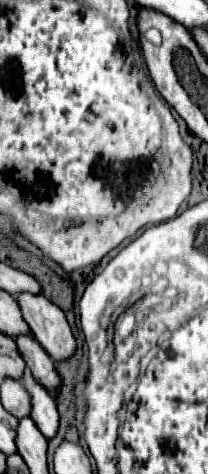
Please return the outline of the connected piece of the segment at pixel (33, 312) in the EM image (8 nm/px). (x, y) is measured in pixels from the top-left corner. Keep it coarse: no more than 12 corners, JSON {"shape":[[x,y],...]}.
{"shape":[[44,295],[18,305],[34,339],[54,361],[76,353],[64,311]]}

